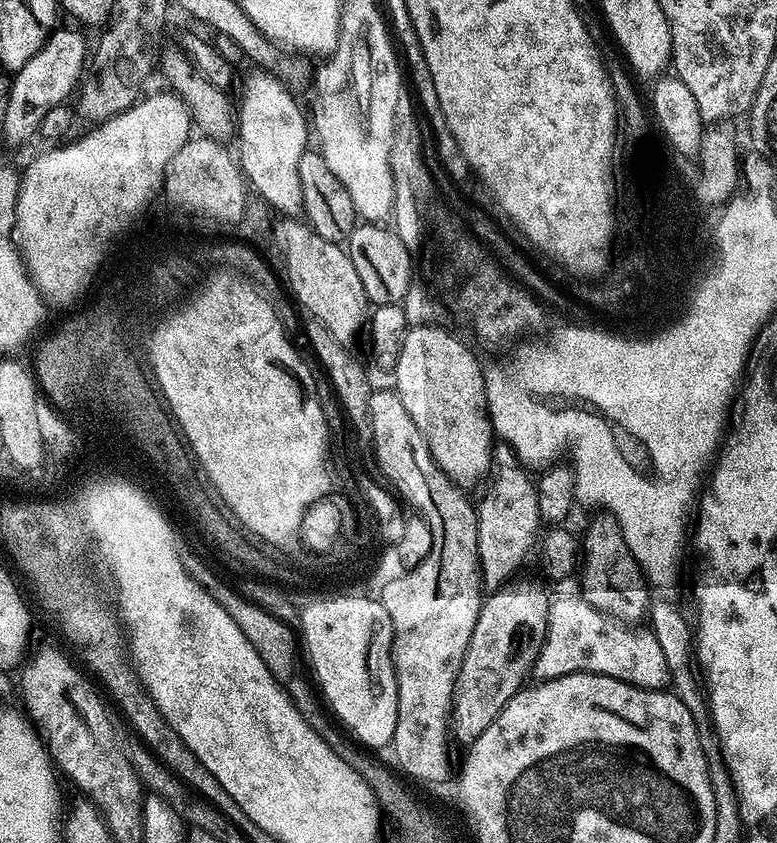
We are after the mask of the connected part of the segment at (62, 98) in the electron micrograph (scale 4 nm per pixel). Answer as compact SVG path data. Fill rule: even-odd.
M60 28L20 69L12 80L12 89L8 92L8 105L4 108L4 132L12 140L20 140L23 136L35 133L38 128L38 114L43 114L48 108L65 103L73 95L79 85L80 77L86 67L86 44L84 36L72 28Z

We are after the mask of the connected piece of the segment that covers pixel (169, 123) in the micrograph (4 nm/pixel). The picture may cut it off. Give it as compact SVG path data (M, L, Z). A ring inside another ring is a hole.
M172 90L156 92L153 96L147 96L148 95L145 95L143 98L137 100L127 112L118 116L111 116L110 119L104 121L103 124L95 125L91 130L88 130L92 132L86 133L81 140L76 140L73 144L66 145L65 148L56 148L60 146L49 147L52 148L49 152L44 152L41 156L34 157L33 160L29 162L28 169L26 169L25 172L23 170L22 179L19 181L19 192L17 194L14 239L42 297L45 295L54 295L58 300L68 300L74 292L79 291L78 282L81 282L85 273L88 273L89 269L93 268L93 263L98 257L103 236L107 234L108 231L114 229L114 226L116 226L118 222L137 219L137 217L143 213L140 211L151 202L152 195L158 190L161 191L165 169L167 169L170 158L190 139L190 133L194 128L194 121L188 109L188 105L184 103L183 97L177 95L176 92ZM120 136L124 140L129 140L129 142L132 143L133 150L136 151L129 154L128 160L120 160Z

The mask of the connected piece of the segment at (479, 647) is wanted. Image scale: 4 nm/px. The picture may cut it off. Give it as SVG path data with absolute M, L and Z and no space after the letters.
M509 583L501 586L487 595L480 605L478 622L474 622L474 630L470 634L470 646L466 646L466 654L462 658L462 666L456 675L456 685L452 687L452 715L450 717L450 732L461 746L473 744L498 718L500 711L510 702L515 692L519 692L536 663L536 655L544 645L544 635L548 629L549 593L544 593L536 584Z

